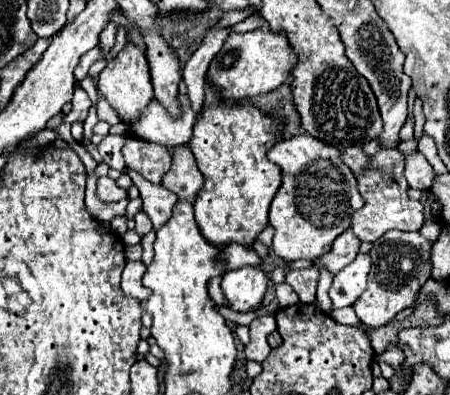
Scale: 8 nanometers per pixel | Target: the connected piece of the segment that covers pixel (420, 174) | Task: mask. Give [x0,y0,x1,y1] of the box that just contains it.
[404,151,434,189]

